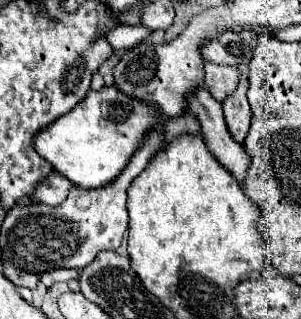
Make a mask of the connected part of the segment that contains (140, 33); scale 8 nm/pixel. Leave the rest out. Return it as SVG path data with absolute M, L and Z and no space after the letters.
M119 26L119 28L107 30L105 38L113 50L125 50L125 48L133 48L139 40L149 36L149 32L151 30L143 26Z

